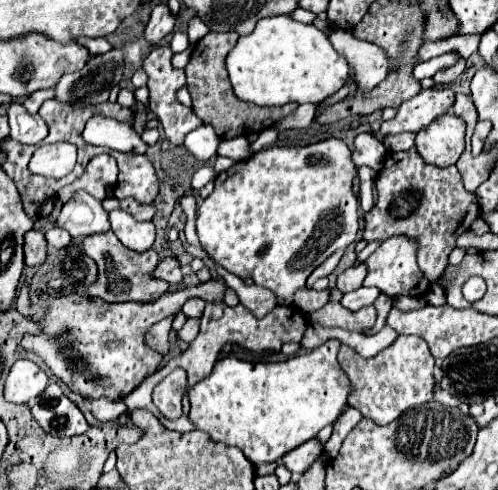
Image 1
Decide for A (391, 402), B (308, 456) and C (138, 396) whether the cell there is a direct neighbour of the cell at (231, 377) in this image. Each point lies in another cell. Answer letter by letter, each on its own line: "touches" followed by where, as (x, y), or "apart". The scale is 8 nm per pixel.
A: touches (345, 374)
B: touches (297, 446)
C: touches (188, 412)

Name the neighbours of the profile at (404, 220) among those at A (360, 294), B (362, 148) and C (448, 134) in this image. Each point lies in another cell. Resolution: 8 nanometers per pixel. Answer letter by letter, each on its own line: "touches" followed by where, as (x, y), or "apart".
A: apart
B: touches (382, 162)
C: touches (430, 163)

